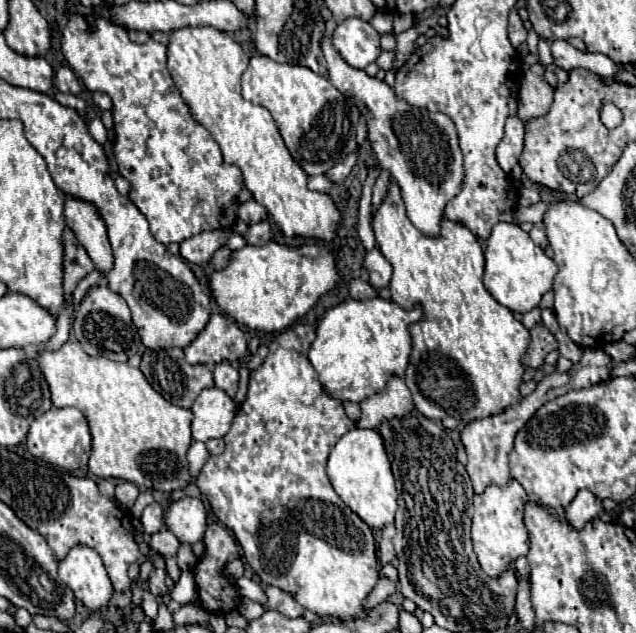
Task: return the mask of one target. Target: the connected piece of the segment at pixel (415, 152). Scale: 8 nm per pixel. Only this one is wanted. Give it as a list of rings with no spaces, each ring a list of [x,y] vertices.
[[[330,38],[322,40],[322,50],[326,52],[324,66],[328,70],[328,80],[366,116],[374,160],[384,170],[390,170],[392,178],[400,184],[408,218],[424,234],[436,236],[444,216],[444,204],[448,204],[448,200],[460,192],[460,180],[464,178],[456,126],[440,112],[424,112],[404,104],[404,100],[396,100],[394,90],[386,82],[370,78],[364,70],[346,64],[332,46]]]

